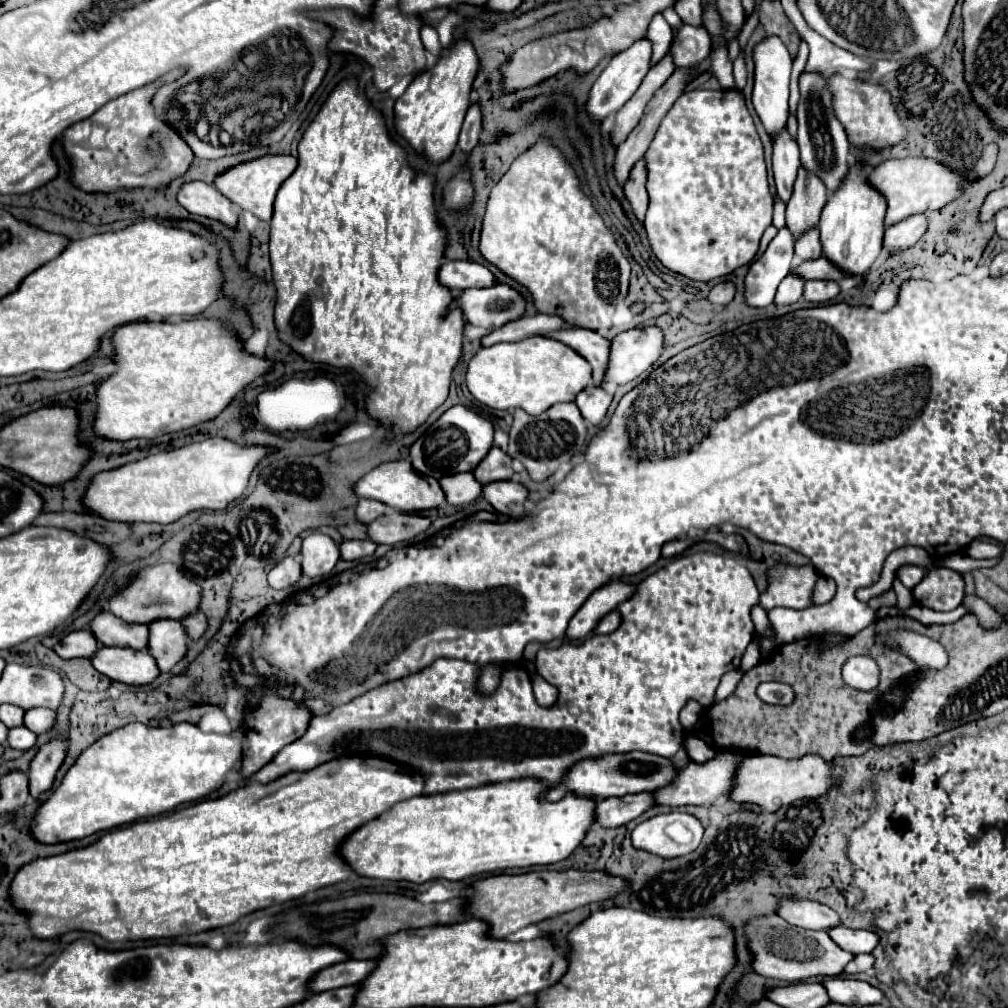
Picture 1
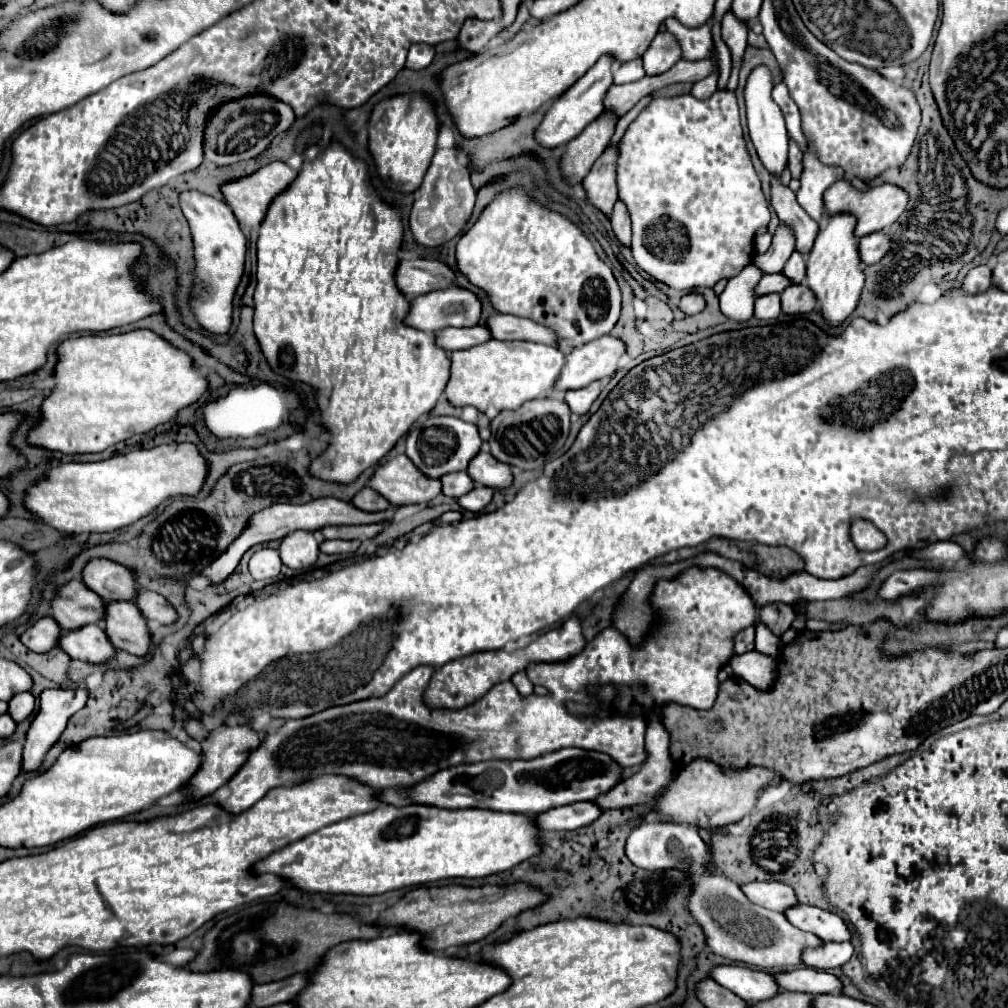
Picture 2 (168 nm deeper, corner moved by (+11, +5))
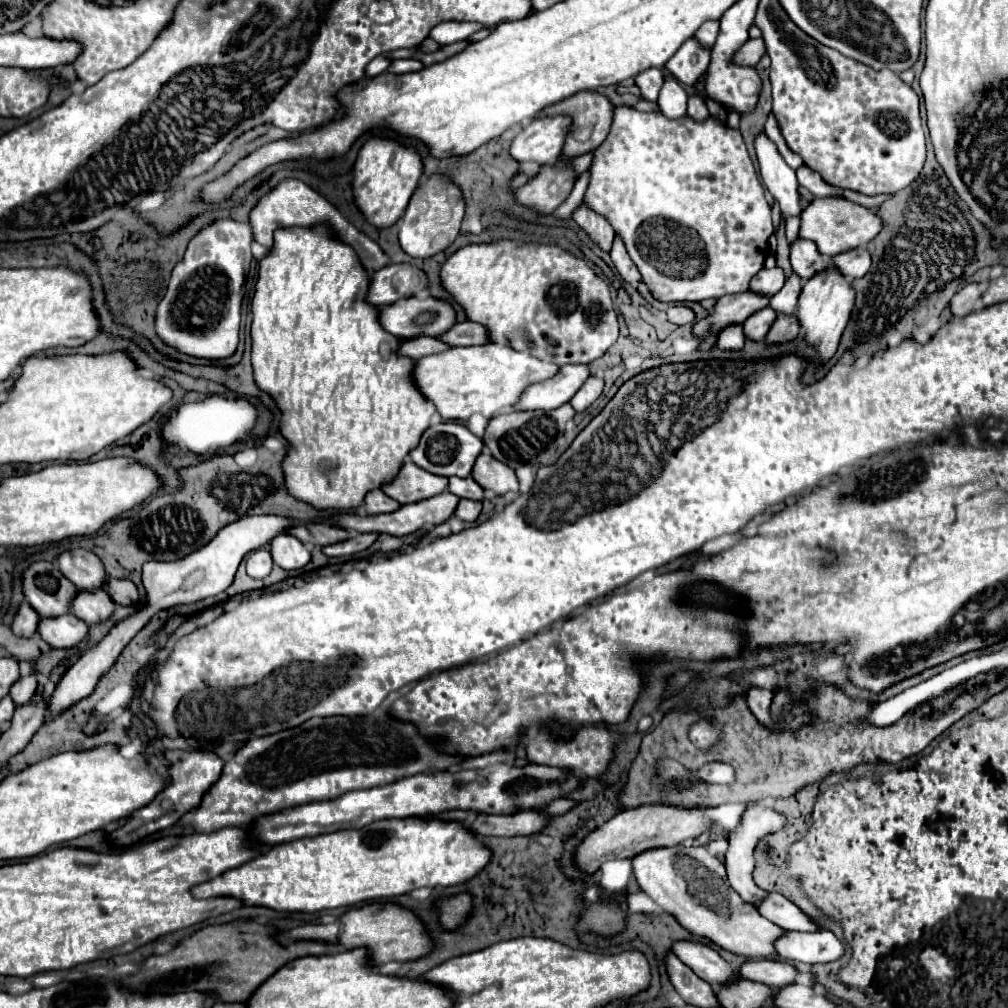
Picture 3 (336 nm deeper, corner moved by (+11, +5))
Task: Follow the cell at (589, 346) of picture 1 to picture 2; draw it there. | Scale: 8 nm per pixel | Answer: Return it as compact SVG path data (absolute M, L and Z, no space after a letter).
M493 314L487 318L485 326L489 328L491 336L497 340L529 340L529 342L541 342L541 344L555 344L555 334L541 326L535 324L533 320L527 318L517 318L509 314Z

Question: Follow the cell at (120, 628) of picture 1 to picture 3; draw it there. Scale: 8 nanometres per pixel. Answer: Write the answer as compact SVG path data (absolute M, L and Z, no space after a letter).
M35 562L25 570L23 592L27 602L43 616L55 618L71 614L79 590L51 562Z

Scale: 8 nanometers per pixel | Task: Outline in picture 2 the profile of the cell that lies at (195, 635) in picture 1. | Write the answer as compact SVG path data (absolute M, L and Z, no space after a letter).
M139 588L137 596L135 596L135 604L137 604L139 612L145 614L145 620L149 620L149 622L155 620L159 624L171 624L177 620L177 612L169 606L169 602L161 594Z

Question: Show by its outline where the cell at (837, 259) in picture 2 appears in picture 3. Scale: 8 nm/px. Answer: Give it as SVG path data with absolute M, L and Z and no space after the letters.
M829 266L821 272L815 272L803 286L803 292L799 296L799 304L797 304L797 320L799 324L805 328L805 340L809 344L813 344L823 360L829 360L841 340L841 334L849 322L851 310L855 304L855 288L853 284L841 274L841 270L837 266Z

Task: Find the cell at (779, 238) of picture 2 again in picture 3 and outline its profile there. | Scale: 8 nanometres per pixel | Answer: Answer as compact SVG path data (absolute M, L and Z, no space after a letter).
M775 266L775 268L761 268L761 272L757 272L751 280L749 290L759 292L759 294L775 294L781 290L781 284L785 282L785 272L783 268Z

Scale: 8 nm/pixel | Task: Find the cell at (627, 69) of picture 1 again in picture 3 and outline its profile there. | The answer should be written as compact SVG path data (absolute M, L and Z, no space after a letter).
M567 114L541 116L527 124L521 134L513 138L511 154L517 162L551 164L565 146L565 138L571 132L573 118Z

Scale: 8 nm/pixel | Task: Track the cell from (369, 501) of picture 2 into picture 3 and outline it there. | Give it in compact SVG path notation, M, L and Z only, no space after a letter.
M371 490L365 496L363 502L363 512L365 514L383 514L383 512L395 512L399 508L399 504L389 498L383 490Z

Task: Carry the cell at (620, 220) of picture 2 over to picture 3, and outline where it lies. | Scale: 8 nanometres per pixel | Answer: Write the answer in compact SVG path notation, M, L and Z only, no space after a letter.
M615 236L615 240L613 240L613 246L611 246L609 256L611 256L615 268L619 270L621 278L623 278L625 282L631 282L631 284L633 284L633 282L639 282L639 280L641 280L641 274L639 274L637 266L633 264L633 260L629 258L627 248L625 248L625 244L623 244L623 240L621 240L619 236Z

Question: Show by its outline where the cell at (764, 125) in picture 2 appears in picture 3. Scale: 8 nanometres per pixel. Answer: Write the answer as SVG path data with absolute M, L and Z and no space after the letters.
M759 132L755 136L755 152L757 152L763 184L767 186L771 196L779 200L781 216L785 218L791 214L801 214L799 194L797 194L799 184L797 184L795 170L787 166L775 142L765 132Z

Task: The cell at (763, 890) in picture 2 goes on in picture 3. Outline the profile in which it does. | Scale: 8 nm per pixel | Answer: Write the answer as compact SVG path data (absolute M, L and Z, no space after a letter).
M755 806L755 808L749 808L745 810L743 818L741 818L741 826L729 836L729 850L725 854L725 866L727 866L727 876L729 876L729 884L731 888L749 904L759 904L763 902L769 892L759 888L753 878L751 878L751 870L753 870L753 850L757 846L757 840L761 840L763 836L771 834L771 832L777 832L781 830L785 824L785 818L781 814L777 814L773 808L769 806Z

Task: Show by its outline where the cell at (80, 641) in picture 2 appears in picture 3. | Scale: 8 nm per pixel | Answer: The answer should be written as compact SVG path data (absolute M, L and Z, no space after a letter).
M57 616L57 620L41 618L39 636L53 648L73 648L89 636L89 626L77 616Z

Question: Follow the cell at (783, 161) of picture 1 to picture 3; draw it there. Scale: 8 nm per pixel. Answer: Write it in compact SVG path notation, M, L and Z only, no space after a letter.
M797 236L789 244L789 248L791 248L791 266L803 280L813 276L813 272L819 272L821 268L829 268L829 264L831 264L831 258L821 256L821 252L817 250L817 244L813 240L805 240L805 238Z

